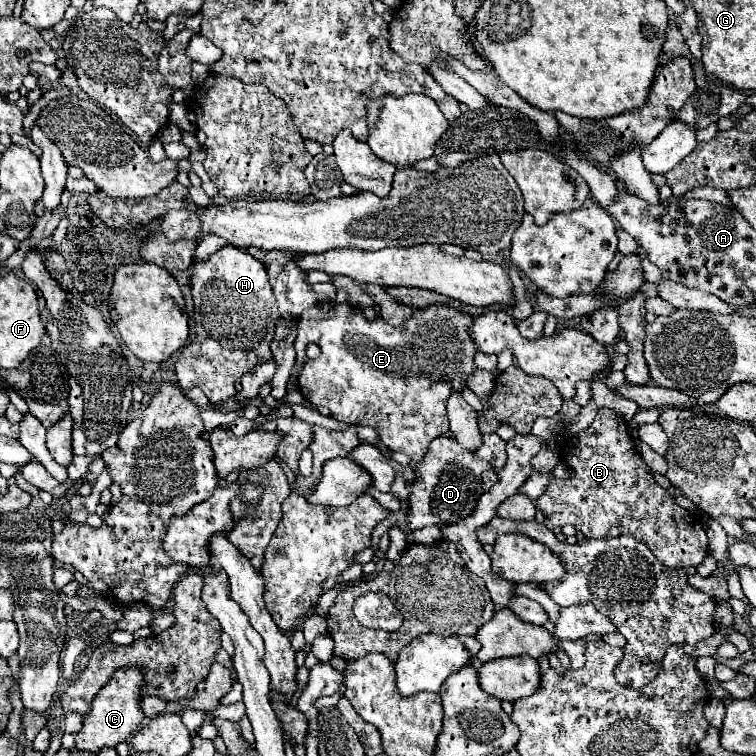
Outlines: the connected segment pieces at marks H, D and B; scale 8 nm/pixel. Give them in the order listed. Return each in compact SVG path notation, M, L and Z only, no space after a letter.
M226 245L206 261L194 259L190 287L194 297L194 325L198 337L190 341L176 363L182 389L200 387L214 405L222 405L236 395L234 385L260 361L270 361L270 341L278 323L278 307L260 259L234 245Z
M436 437L422 461L416 465L416 481L408 485L408 529L416 531L426 525L452 525L452 521L460 521L468 517L468 513L474 513L474 505L478 497L482 495L480 489L480 477L482 473L492 468L486 461L474 459L474 455L464 449L456 439L452 437Z
M600 409L592 425L582 431L578 437L568 437L560 441L562 447L562 459L572 471L570 481L558 481L552 479L546 493L536 501L536 507L540 507L548 523L552 527L556 525L574 525L578 531L582 531L588 539L600 539L600 537L616 537L616 535L632 535L648 545L648 549L668 567L672 569L688 569L688 567L698 567L710 553L708 549L708 537L697 518L682 509L680 505L674 503L670 493L662 489L648 463L638 455L632 437L628 433L628 425L624 419L620 419L612 409Z

